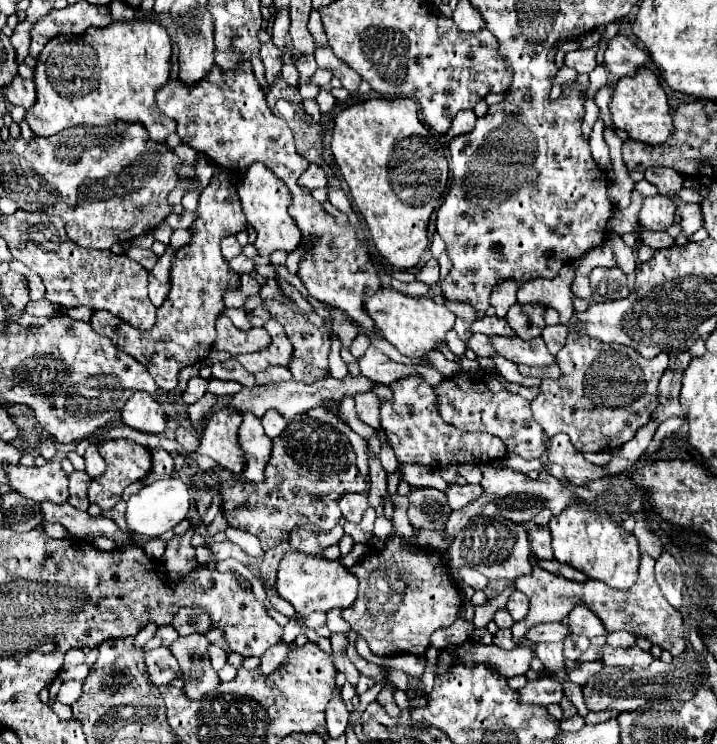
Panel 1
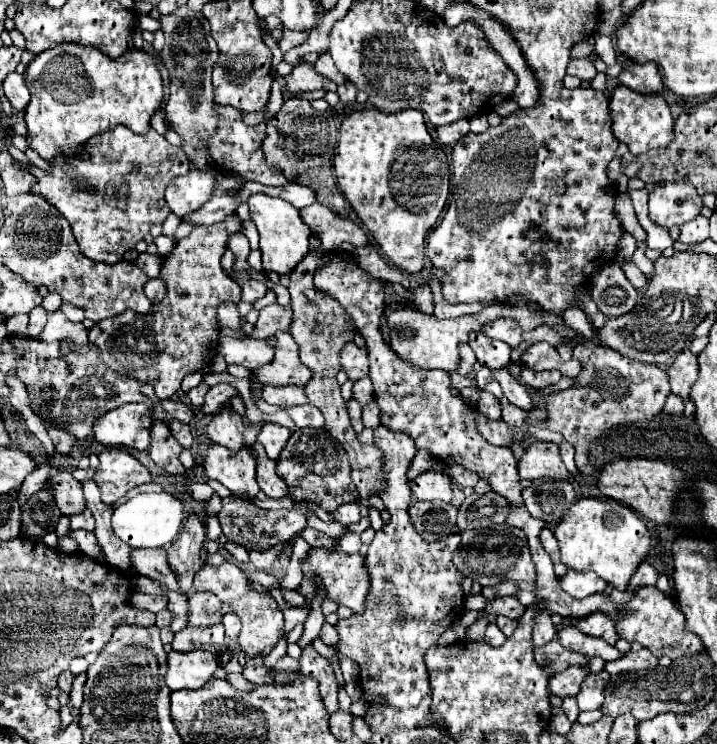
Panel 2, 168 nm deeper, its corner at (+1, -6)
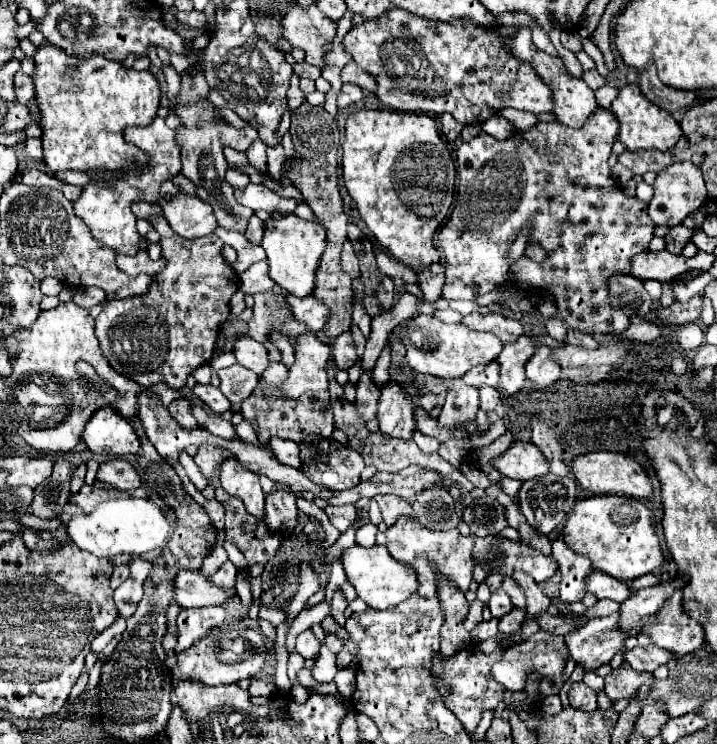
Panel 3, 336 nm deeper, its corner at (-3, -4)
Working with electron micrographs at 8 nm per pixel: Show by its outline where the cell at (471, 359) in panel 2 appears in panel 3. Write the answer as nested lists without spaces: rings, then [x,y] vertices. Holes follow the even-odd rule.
[[[476,388],[448,390],[446,404],[438,416],[438,422],[446,428],[460,428],[462,424],[468,424],[470,420],[476,418],[478,408],[480,400]]]

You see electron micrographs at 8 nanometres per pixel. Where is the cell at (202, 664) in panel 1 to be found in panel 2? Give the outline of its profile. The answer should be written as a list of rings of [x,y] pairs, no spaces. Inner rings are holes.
[[[186,626],[184,630],[180,630],[178,634],[174,634],[172,640],[172,648],[174,650],[198,650],[202,648],[202,644],[220,644],[224,646],[224,626],[210,626],[210,628],[192,628]]]

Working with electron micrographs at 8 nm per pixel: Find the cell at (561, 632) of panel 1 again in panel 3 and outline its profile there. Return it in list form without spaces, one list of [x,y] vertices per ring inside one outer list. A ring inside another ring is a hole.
[[[654,644],[650,646],[636,646],[632,650],[622,650],[624,660],[636,670],[636,672],[646,672],[652,674],[660,664],[668,664],[670,660],[676,660],[674,652],[666,652]]]

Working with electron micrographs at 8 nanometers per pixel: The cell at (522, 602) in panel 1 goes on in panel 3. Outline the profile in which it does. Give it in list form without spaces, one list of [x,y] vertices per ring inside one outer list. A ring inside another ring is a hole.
[[[500,588],[496,592],[492,592],[490,596],[490,602],[488,602],[488,608],[492,612],[494,618],[502,618],[506,612],[510,612],[514,606],[510,602],[510,596],[506,596],[506,592],[502,592]]]

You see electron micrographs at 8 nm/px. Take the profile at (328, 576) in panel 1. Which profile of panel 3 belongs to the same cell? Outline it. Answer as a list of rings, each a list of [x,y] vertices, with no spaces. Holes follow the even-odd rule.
[[[352,546],[352,548],[344,550],[342,564],[344,564],[346,576],[352,582],[352,586],[356,588],[358,596],[374,610],[386,610],[390,606],[398,606],[418,588],[418,576],[414,572],[414,568],[410,568],[406,564],[398,564],[390,556],[386,546],[372,546],[372,548]]]

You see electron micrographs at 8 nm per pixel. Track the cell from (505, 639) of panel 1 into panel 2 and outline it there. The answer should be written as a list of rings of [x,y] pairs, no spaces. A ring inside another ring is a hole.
[[[490,624],[485,631],[484,641],[493,647],[499,647],[506,641],[506,636],[496,626],[496,624]]]

